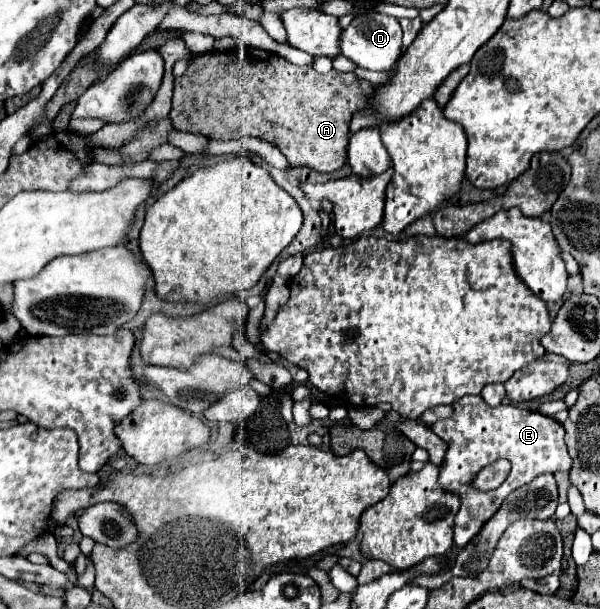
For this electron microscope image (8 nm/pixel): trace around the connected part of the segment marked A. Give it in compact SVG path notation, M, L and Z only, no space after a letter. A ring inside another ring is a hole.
M244 44L234 46L232 50L226 52L206 52L206 54L198 54L190 60L186 72L174 80L174 102L172 102L172 112L170 118L174 120L174 128L182 130L182 132L194 132L194 134L202 134L206 138L214 138L214 140L236 140L236 136L254 136L260 140L266 140L270 144L274 144L292 166L308 166L314 168L316 172L334 172L340 170L346 162L346 146L348 146L348 126L352 120L352 114L356 110L362 110L368 104L368 96L372 94L372 84L358 78L354 72L340 72L340 70L330 70L328 74L318 74L312 70L312 66L296 66L292 62L288 62L286 58L278 56L278 54L270 54L266 50L258 50L258 48L250 48Z

